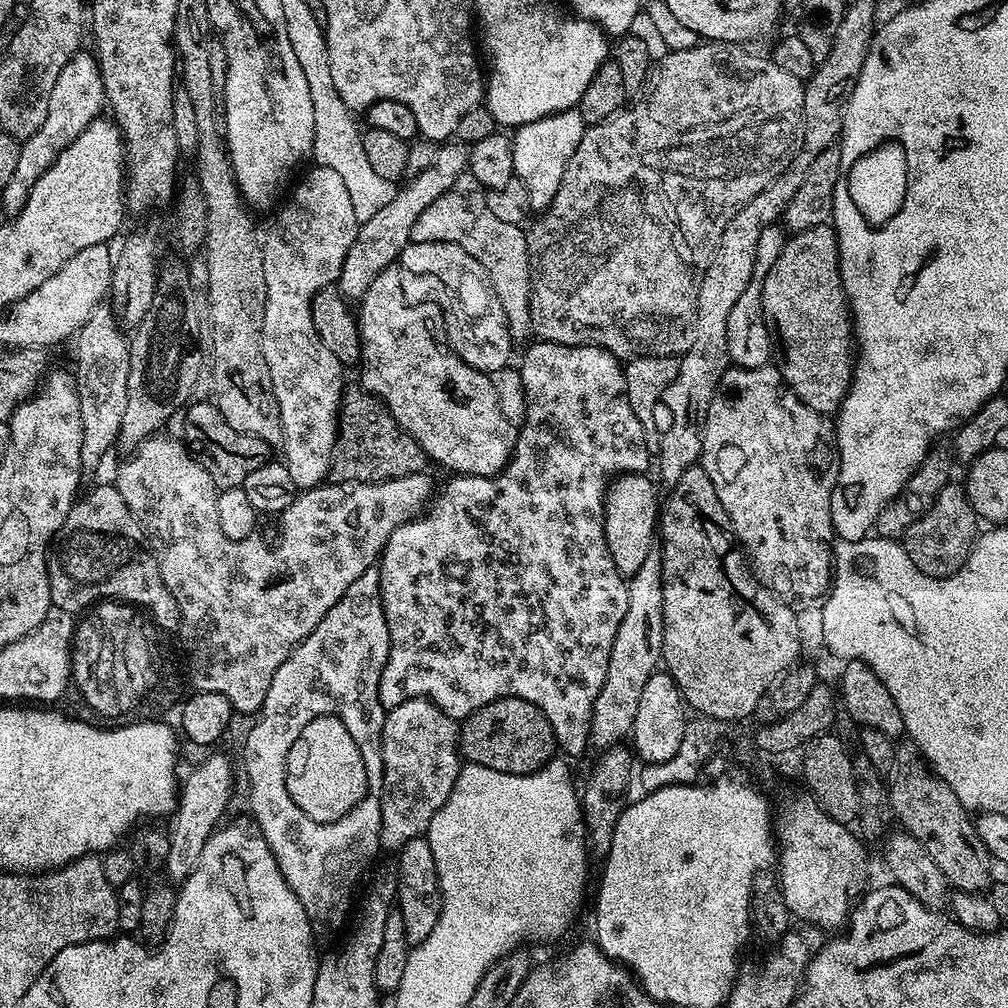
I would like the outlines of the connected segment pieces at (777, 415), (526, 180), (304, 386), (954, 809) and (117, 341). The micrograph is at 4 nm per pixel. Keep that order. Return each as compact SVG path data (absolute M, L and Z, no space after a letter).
M765 366L763 368L738 368L729 367L722 379L720 387L717 388L714 398L708 407L708 413L704 419L704 441L700 451L699 463L704 472L714 482L714 490L718 490L720 507L726 510L729 520L732 522L734 536L744 543L750 559L754 560L756 566L755 579L764 587L779 596L781 600L793 605L812 604L823 601L829 595L832 581L834 579L834 533L832 530L832 515L830 514L830 502L832 501L832 486L834 483L834 469L838 464L838 456L834 451L834 436L824 425L825 417L806 406L785 386L784 376L779 367Z
M574 107L526 122L511 133L515 179L526 186L528 206L533 213L539 214L552 205L554 194L562 182L562 174L570 158L574 158L578 142L582 142L585 127L579 107Z
M312 166L312 169L305 174L304 181L296 189L294 188L291 189L291 192L293 192L292 197L288 200L288 205L277 214L276 221L272 224L272 233L266 238L263 237L262 240L264 250L264 257L262 258L262 270L264 271L264 318L260 326L260 345L262 346L262 354L268 367L268 374L272 383L272 393L278 402L278 414L282 418L282 434L284 435L284 443L282 445L284 456L282 455L282 463L290 470L290 478L297 490L307 490L325 483L326 477L329 475L340 414L340 398L342 395L340 364L335 360L334 357L336 356L325 348L319 335L316 333L314 325L312 325L311 302L316 292L328 285L335 285L339 281L342 262L346 262L346 254L351 250L353 244L356 243L358 222L354 218L354 206L350 203L350 194L346 191L346 185L342 182L342 177L338 175L338 170Z
M915 747L900 748L896 777L890 783L891 812L900 820L899 827L918 838L924 849L934 858L938 870L942 870L949 885L964 892L980 894L993 883L994 857L976 834L976 826L969 809L950 790L941 776L932 771L932 765Z
M101 306L92 311L92 316L74 337L76 343L76 372L74 383L78 394L78 406L82 418L82 450L80 451L81 469L96 468L100 459L107 454L108 448L115 449L120 439L122 414L126 414L126 398L128 397L128 350L130 340L127 335L116 329L117 319L112 315L112 309Z

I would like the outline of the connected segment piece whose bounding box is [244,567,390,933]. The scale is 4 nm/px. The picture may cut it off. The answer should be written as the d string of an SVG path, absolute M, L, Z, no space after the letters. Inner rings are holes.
M375 567L367 568L342 594L342 598L318 622L316 629L288 655L286 662L278 666L274 674L274 682L270 682L270 690L264 699L264 707L259 713L256 725L248 732L244 740L244 772L248 775L248 800L252 803L252 816L255 827L268 840L270 850L298 902L306 910L308 920L317 933L328 932L335 924L344 920L348 907L352 904L352 891L356 883L364 876L364 871L372 864L380 847L380 810L386 795L384 779L384 763L380 739L384 729L386 709L381 706L378 698L378 686L382 678L382 670L390 654L390 634L384 607L380 605L380 573ZM330 718L344 724L354 742L363 751L370 768L368 784L372 790L366 792L366 800L362 808L350 810L347 819L339 819L329 825L311 823L306 819L304 809L299 808L290 798L290 783L294 770L301 766L303 756L304 731L302 726L308 723Z

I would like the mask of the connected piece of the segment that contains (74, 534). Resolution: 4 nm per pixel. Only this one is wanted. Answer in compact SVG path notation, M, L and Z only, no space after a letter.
M115 483L100 484L89 496L82 496L73 504L66 522L60 528L54 551L48 558L48 581L53 605L61 612L80 614L102 600L119 600L143 610L154 624L156 619L157 629L165 628L166 631L175 633L180 627L180 609L176 607L176 600L170 594L166 582L162 582L162 574L158 570L156 554L150 547L149 537L144 535L136 515L126 506Z

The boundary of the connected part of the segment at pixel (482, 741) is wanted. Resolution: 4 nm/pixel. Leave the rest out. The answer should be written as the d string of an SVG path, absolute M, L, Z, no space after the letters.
M503 696L501 700L490 702L465 716L458 728L458 747L461 757L467 763L481 764L499 772L526 773L543 768L558 752L556 735L544 711L517 696Z

